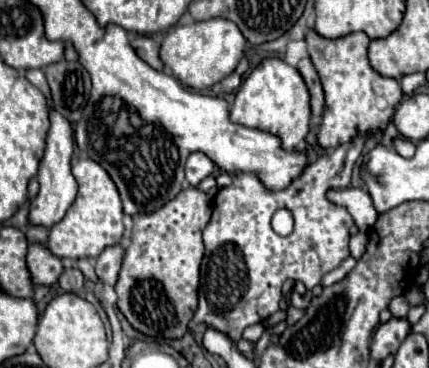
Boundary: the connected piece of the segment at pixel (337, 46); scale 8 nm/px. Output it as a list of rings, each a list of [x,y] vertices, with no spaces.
[[[309,30],[305,40],[309,46],[311,62],[319,72],[325,90],[325,114],[317,134],[319,144],[323,148],[335,148],[343,142],[349,142],[355,134],[369,134],[369,130],[385,128],[403,92],[395,78],[381,76],[371,68],[367,60],[367,48],[371,38],[365,32],[353,32],[329,40],[319,36],[315,30]]]

